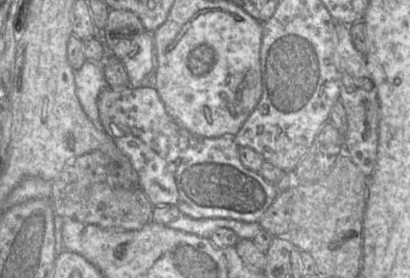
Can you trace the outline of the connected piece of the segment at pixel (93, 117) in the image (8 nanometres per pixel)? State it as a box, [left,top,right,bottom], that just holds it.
[75,59,107,128]

